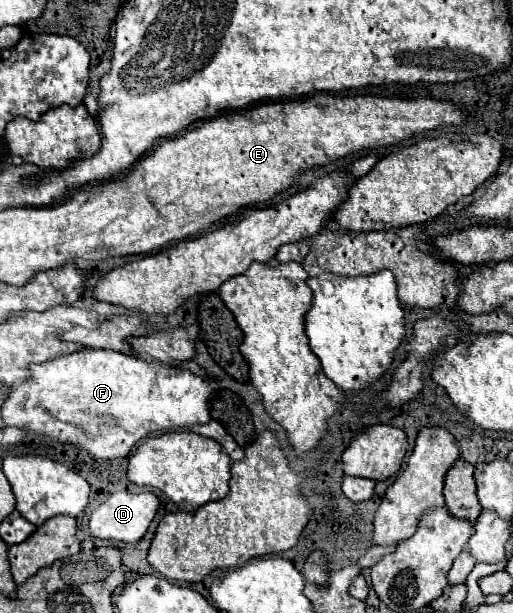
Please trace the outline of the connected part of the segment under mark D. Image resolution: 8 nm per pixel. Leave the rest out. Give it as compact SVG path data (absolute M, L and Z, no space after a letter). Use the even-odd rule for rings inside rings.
M117 491L113 493L105 503L101 503L93 513L91 513L91 519L89 519L89 531L93 537L97 539L103 539L103 541L111 541L111 543L135 543L139 541L155 513L159 509L159 499L157 495L153 495L151 491L143 491L143 493L127 493L127 491Z

